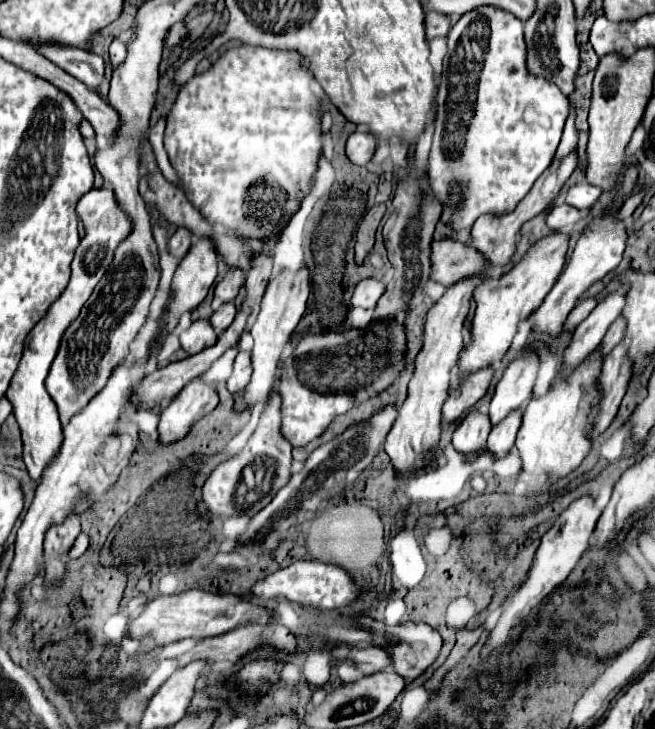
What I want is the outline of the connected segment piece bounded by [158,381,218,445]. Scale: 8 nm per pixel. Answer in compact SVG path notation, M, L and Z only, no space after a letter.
M198 381L188 383L176 399L160 413L158 441L170 445L180 441L190 433L194 421L200 413L210 413L218 405L218 393L212 385L202 385Z

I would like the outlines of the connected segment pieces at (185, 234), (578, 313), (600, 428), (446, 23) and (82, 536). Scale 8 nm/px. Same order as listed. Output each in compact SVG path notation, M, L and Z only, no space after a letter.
M176 229L176 233L170 237L170 243L168 243L168 249L172 255L176 257L184 257L190 249L190 243L192 243L192 233L190 229Z
M588 297L588 299L580 301L580 303L572 309L572 313L570 313L570 317L568 317L568 321L566 321L564 327L566 327L568 331L576 329L576 325L582 323L582 321L590 315L590 311L592 311L596 305L598 305L598 301L594 301L594 297Z
M618 343L604 359L602 377L600 377L604 397L594 419L594 427L592 427L594 437L604 433L612 423L618 405L628 389L628 383L630 383L630 361L626 361L626 345Z
M428 13L426 19L424 19L424 25L426 25L426 39L434 39L438 35L446 35L448 29L450 29L450 19L446 19L444 15L440 13Z
M80 533L68 552L69 558L78 558L83 555L89 547L89 537L85 533Z

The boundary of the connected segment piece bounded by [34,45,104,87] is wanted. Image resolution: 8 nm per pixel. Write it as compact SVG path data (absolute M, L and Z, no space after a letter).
M34 45L34 49L88 87L98 87L104 77L102 57L84 49L70 49L66 45Z

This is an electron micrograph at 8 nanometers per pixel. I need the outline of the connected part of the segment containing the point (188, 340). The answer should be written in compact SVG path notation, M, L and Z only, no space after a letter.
M194 321L182 335L180 335L180 343L182 343L182 349L188 353L188 355L194 355L194 353L200 353L202 349L214 345L214 341L218 341L218 335L214 331L214 327L208 323L208 321Z

